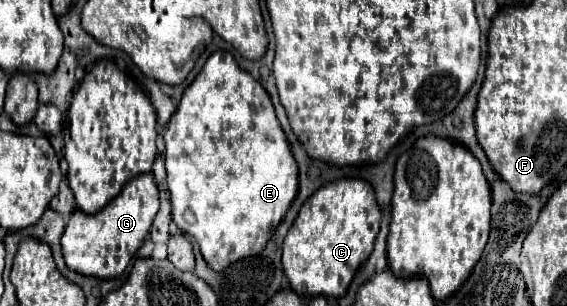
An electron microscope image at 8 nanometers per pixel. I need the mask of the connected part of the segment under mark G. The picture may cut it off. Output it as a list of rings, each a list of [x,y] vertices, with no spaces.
[[[142,173],[120,191],[102,211],[88,215],[76,209],[62,235],[62,253],[66,265],[78,273],[92,277],[118,277],[128,267],[130,259],[142,245],[150,231],[154,215],[158,213],[158,187],[152,173]]]

